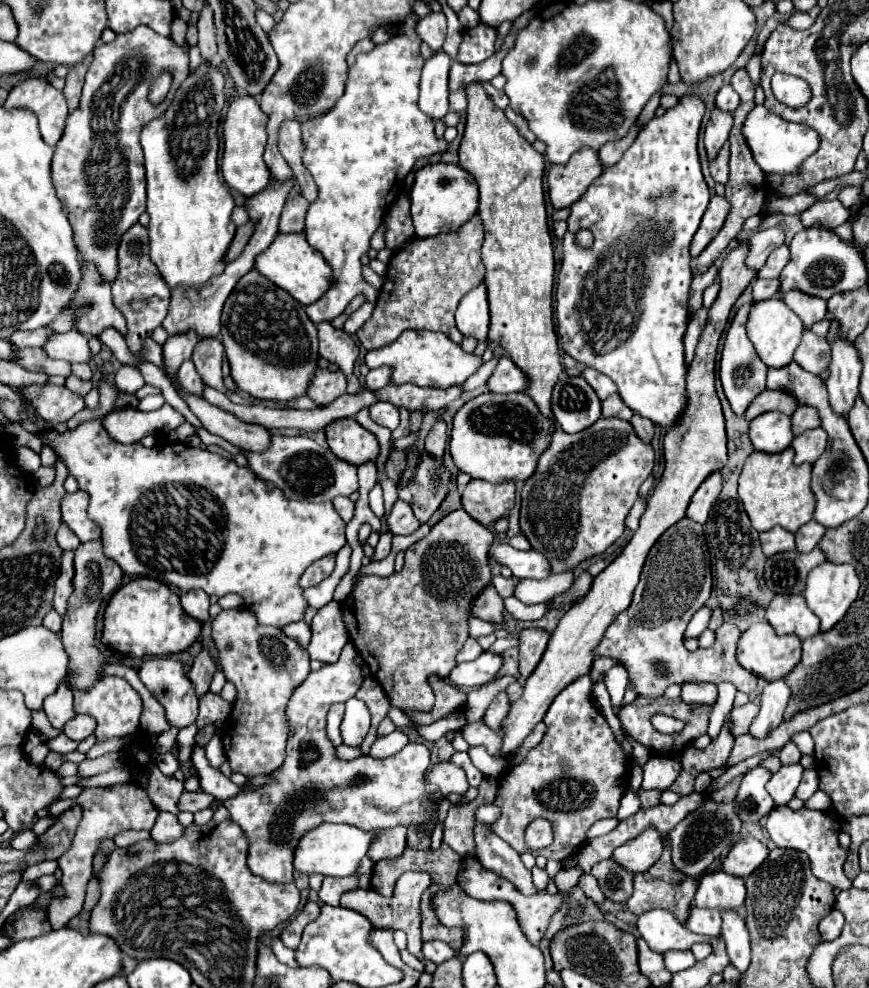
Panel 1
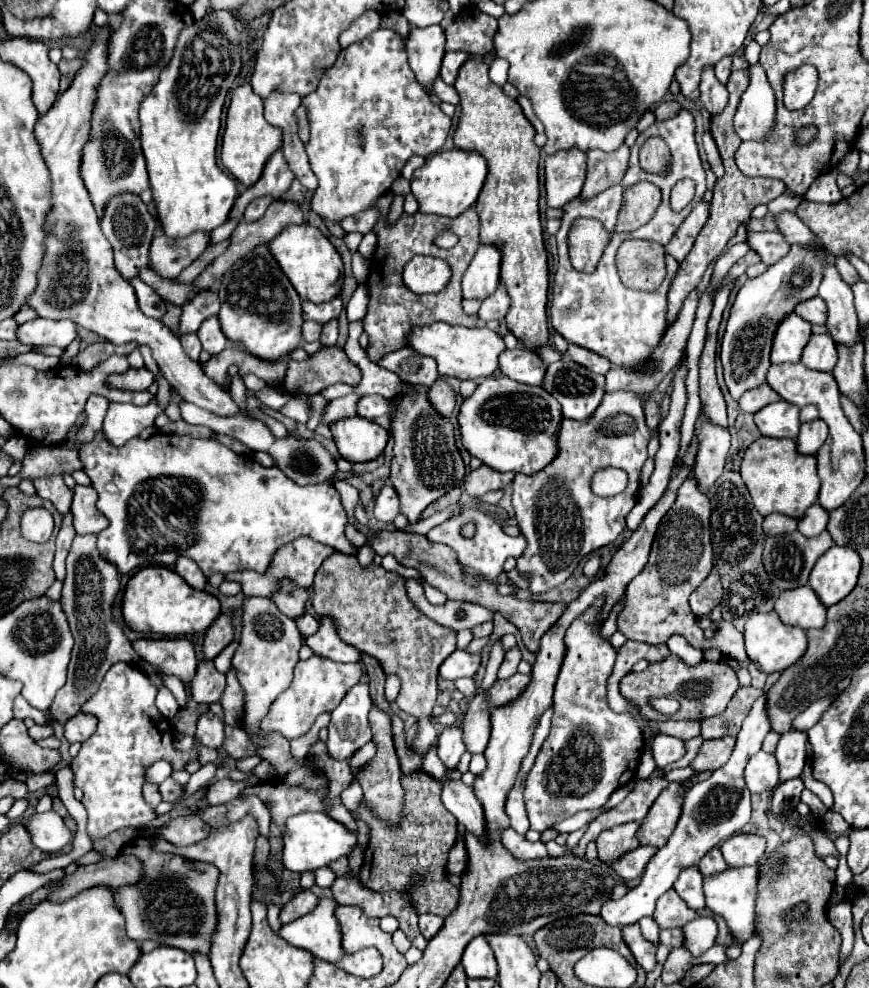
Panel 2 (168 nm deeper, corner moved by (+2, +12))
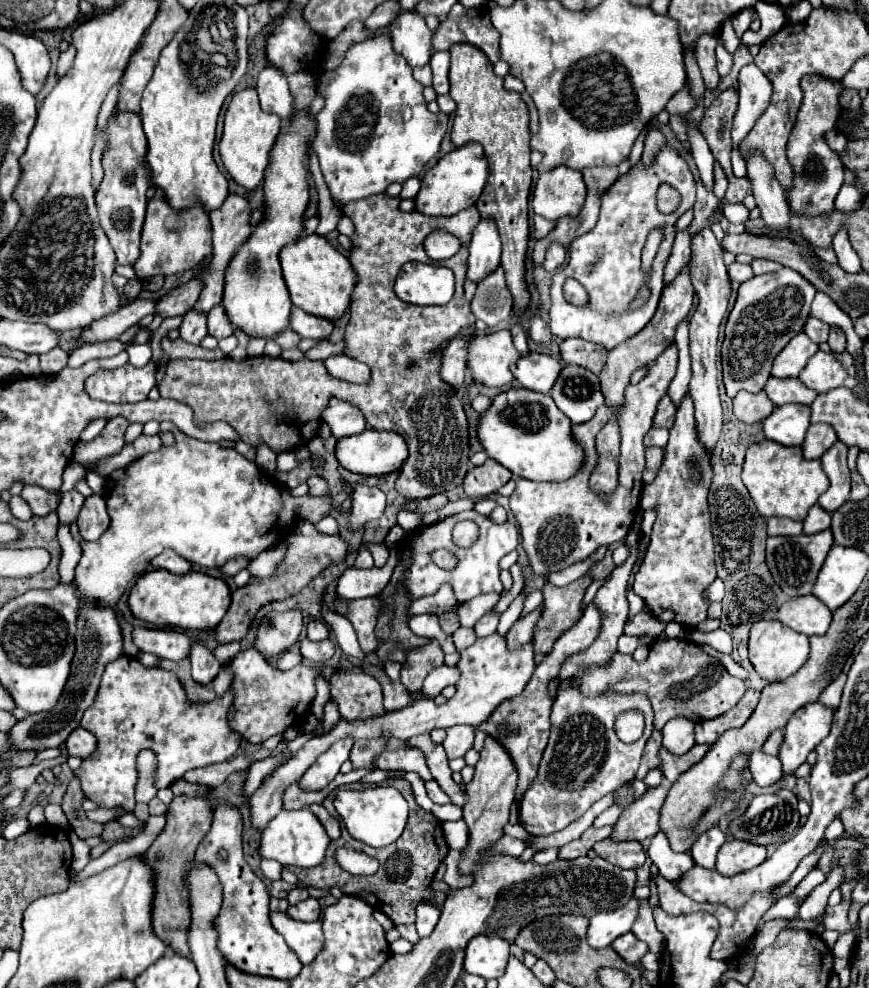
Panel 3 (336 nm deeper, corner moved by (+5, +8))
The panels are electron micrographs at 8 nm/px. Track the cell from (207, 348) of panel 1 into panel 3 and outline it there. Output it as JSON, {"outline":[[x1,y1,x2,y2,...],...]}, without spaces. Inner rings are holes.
{"outline":[[216,305,216,307,208,313,208,335,216,337,216,339,220,341,220,339,230,337,232,333,234,333,234,329,232,329,232,325,228,323,228,319,226,319,226,315,224,315,224,307]]}

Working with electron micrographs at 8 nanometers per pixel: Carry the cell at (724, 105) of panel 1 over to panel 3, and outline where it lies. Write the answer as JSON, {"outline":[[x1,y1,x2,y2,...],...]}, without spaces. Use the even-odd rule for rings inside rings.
{"outline":[[718,45,718,47,716,47,716,59,718,59,718,73,720,73,720,77,726,77,726,75,732,71,734,59,732,59,732,55,724,49,724,45]]}

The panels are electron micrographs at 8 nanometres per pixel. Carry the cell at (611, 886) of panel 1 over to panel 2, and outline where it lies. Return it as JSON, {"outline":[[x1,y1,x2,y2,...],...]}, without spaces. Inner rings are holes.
{"outline":[[627,823,627,825,619,825,619,827,603,831,597,837,599,859,609,865,611,861,619,859,619,855,639,847,637,829,639,829,639,823]]}

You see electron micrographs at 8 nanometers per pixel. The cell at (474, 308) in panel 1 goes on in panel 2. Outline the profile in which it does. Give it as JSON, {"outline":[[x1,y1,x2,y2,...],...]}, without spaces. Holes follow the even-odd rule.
{"outline":[[481,243,469,269,463,275,463,297,465,299,485,299,489,297,499,283,499,247]]}

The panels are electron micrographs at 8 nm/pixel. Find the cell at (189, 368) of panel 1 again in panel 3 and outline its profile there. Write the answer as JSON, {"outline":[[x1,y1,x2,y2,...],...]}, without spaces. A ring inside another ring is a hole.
{"outline":[[192,309,184,315,184,321,180,325,180,339,192,345,200,345,200,341,206,337,206,315,194,313]]}

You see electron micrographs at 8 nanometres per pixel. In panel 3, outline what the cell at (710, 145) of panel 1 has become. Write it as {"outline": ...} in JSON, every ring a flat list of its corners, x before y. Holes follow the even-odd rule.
{"outline":[[702,35,696,43,696,61,698,61,706,89,712,89,712,91,718,89,718,83,720,83,714,49,716,49,716,39,712,39,710,35]]}

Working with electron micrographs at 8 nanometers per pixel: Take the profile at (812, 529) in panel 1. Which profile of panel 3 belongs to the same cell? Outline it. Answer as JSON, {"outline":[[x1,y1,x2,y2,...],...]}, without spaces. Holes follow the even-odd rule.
{"outline":[[814,505,810,511,808,511,808,515,806,515,806,519,804,519,804,533,806,535,812,535,812,533,820,533,820,531,824,531,824,529,828,529,830,527,830,513,826,513,820,505]]}

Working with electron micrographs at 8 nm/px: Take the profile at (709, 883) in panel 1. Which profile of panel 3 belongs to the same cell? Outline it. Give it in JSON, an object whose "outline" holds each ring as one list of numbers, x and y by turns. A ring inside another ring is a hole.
{"outline":[[716,827,716,831,708,831,708,835,702,835,690,849,694,863,700,867,706,867,706,869,714,869,716,853,724,841,726,841,726,837,718,827]]}

